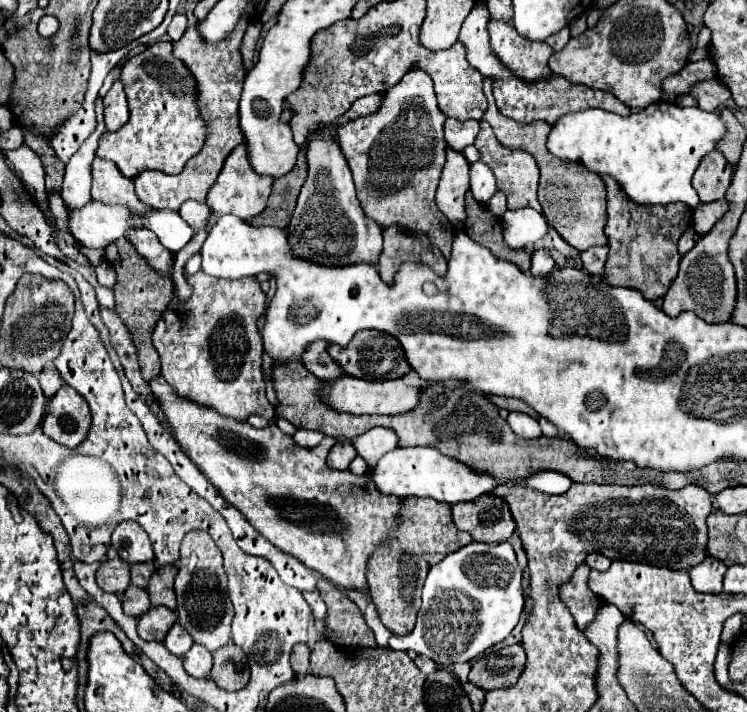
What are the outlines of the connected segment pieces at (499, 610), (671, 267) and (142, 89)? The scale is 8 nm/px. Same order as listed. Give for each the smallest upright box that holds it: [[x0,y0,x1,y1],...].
[[388,541,524,667],[600,175,692,301],[96,43,206,179]]

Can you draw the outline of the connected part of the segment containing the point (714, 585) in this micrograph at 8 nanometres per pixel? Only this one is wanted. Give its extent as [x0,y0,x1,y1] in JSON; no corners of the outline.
[690,557,726,593]

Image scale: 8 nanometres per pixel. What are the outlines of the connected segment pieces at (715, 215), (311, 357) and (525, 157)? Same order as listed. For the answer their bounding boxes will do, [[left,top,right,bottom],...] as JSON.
[[694,199,728,235],[302,341,342,381],[476,121,540,211]]

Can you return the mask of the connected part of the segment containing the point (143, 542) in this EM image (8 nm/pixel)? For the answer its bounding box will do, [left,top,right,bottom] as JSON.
[112,521,154,563]

